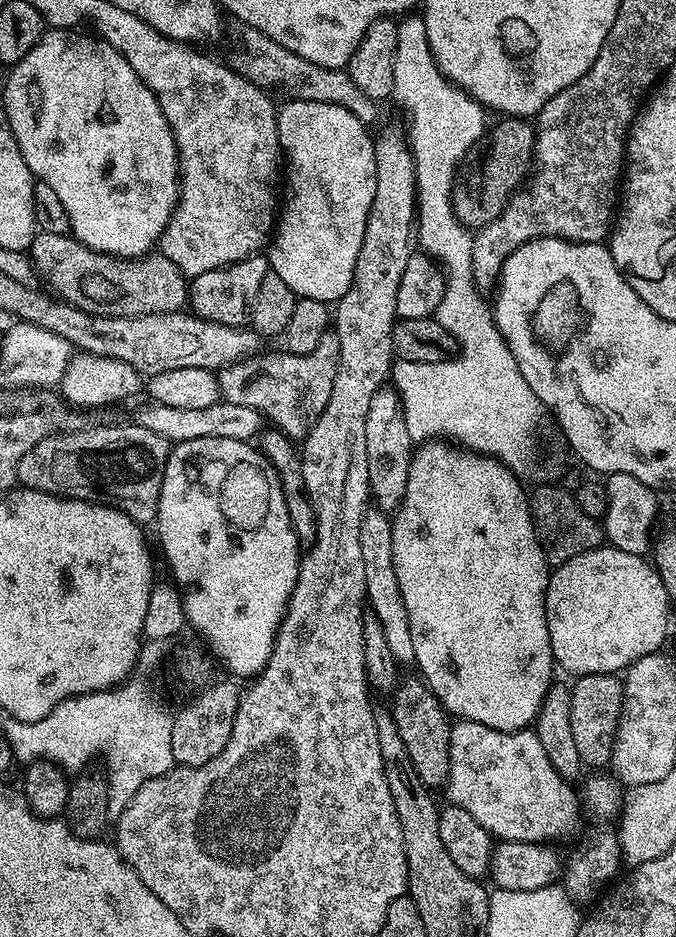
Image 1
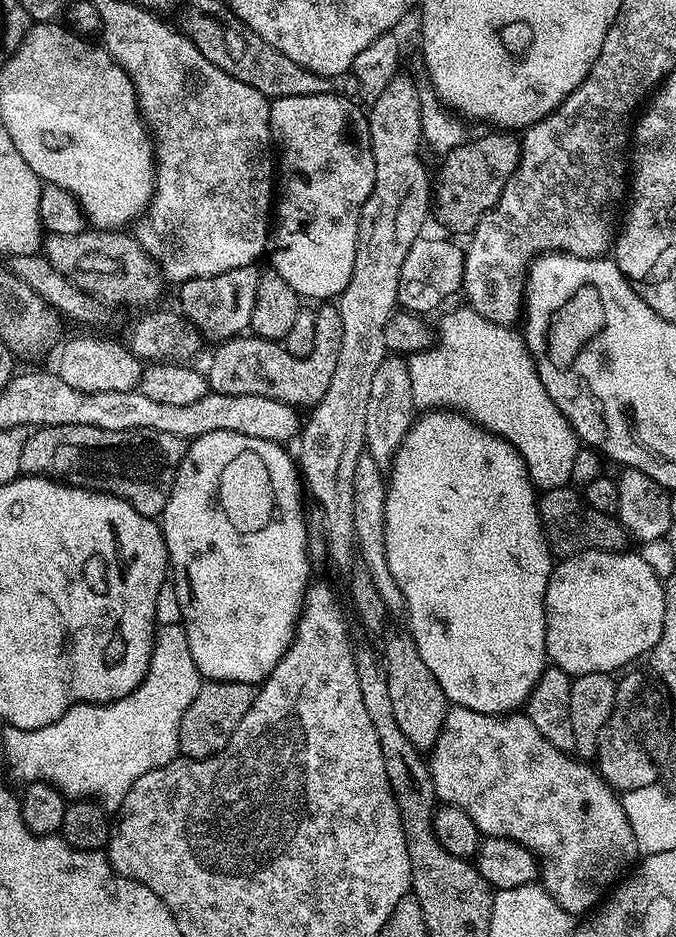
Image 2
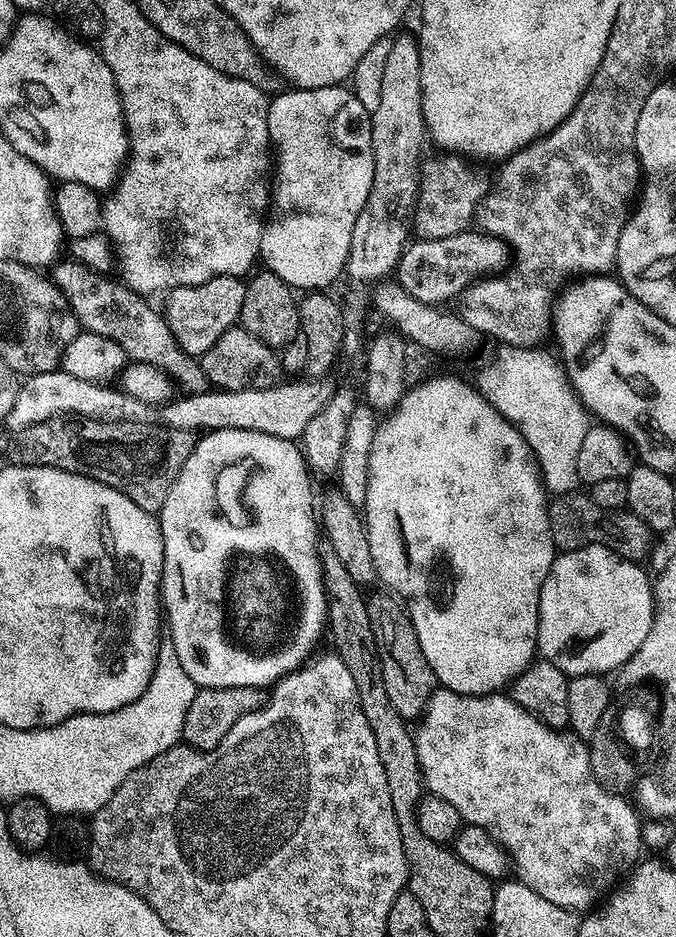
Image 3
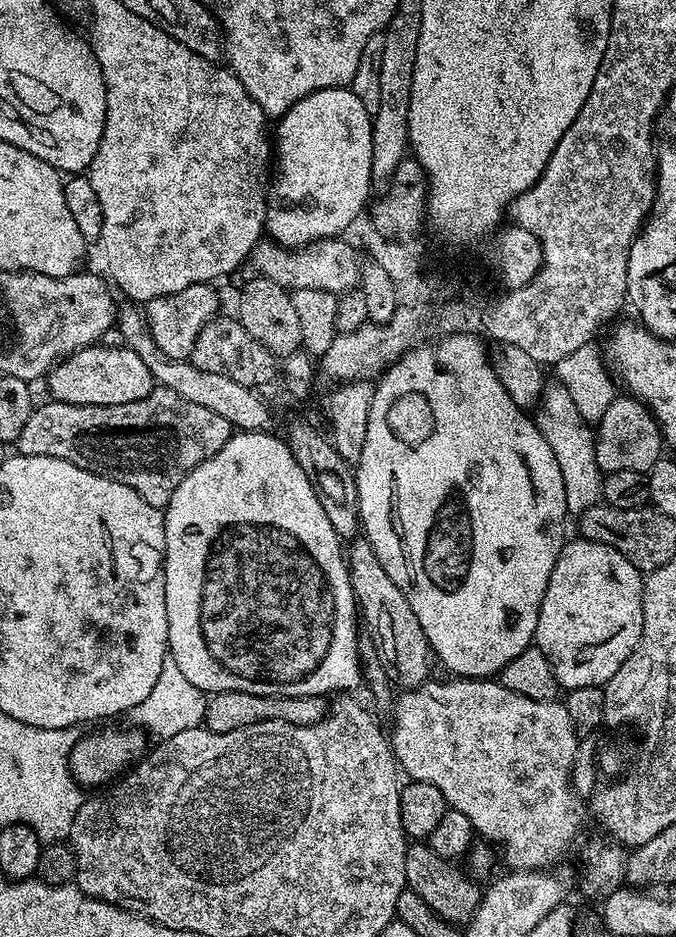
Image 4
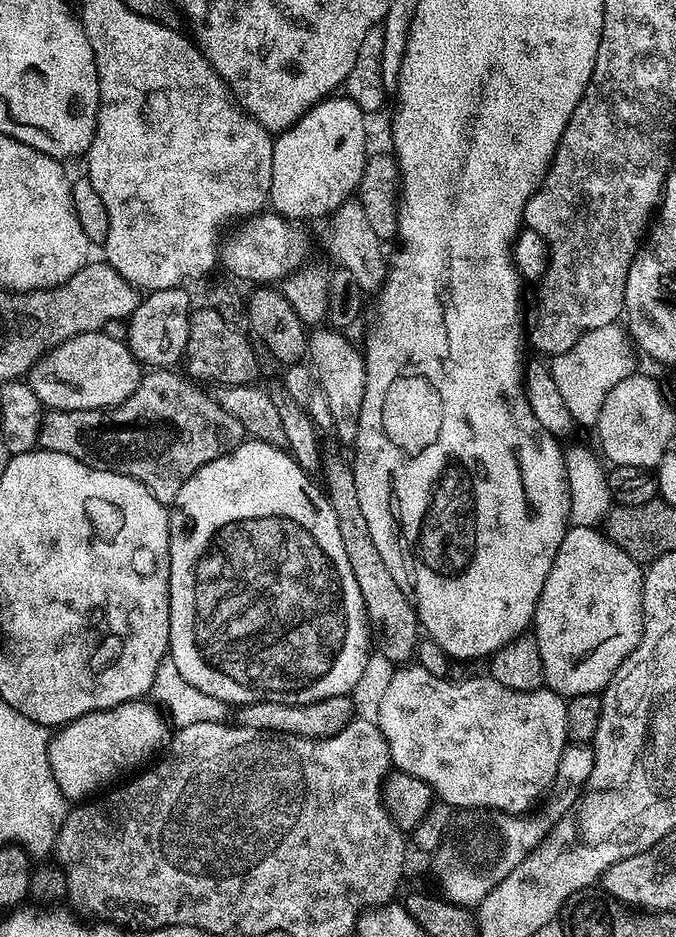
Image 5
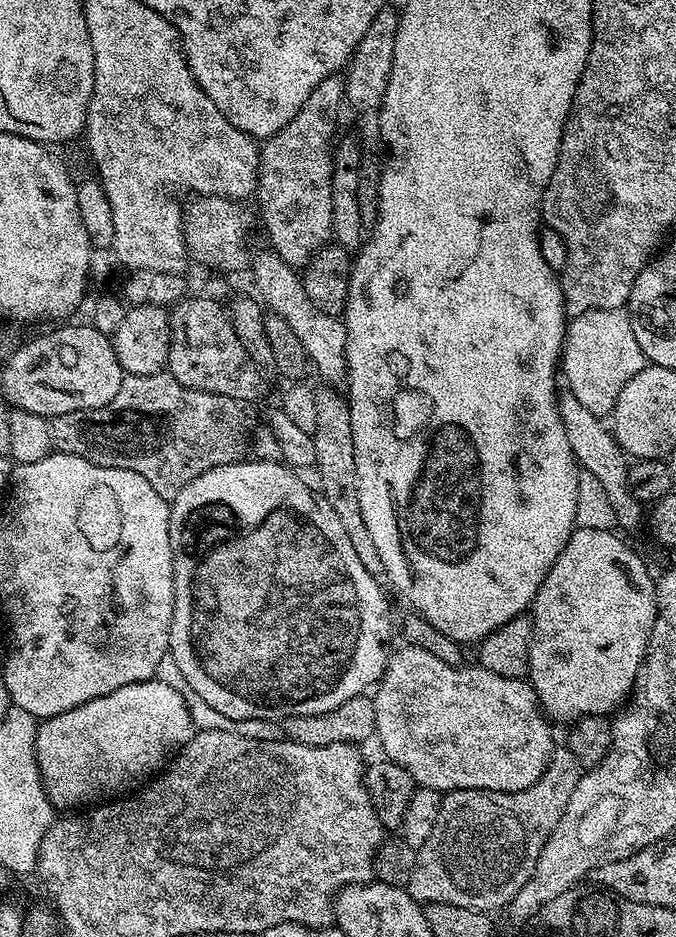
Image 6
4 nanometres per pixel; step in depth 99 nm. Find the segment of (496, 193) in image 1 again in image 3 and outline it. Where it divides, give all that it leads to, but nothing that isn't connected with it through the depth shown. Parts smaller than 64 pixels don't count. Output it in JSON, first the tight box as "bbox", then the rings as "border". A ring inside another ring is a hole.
{"bbox":[410,154,490,240],"border":[[[455,154],[429,155],[421,159],[420,181],[416,186],[416,204],[412,208],[410,217],[410,228],[421,240],[437,240],[438,238],[450,238],[459,232],[469,231],[473,223],[478,202],[487,194],[490,184],[484,181],[472,168],[467,168],[465,161]]]}

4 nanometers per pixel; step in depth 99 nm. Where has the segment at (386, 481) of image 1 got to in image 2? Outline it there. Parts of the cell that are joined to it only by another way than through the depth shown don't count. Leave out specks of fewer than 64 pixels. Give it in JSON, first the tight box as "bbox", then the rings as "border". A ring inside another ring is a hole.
{"bbox":[364,354,414,470],"border":[[[395,354],[389,355],[374,373],[370,385],[370,399],[366,402],[366,434],[364,442],[366,455],[374,460],[381,470],[392,467],[392,459],[406,438],[409,428],[414,423],[414,405],[410,374],[407,373],[407,359]]]}

